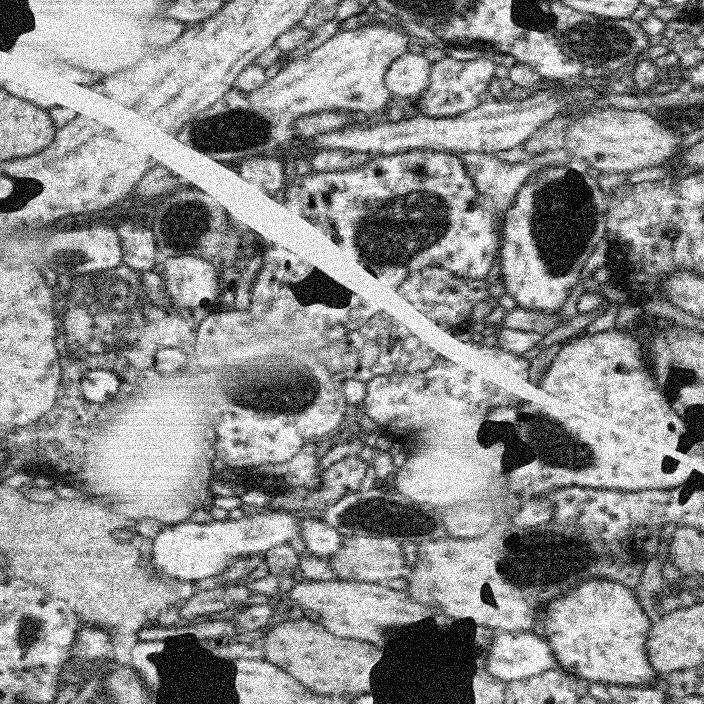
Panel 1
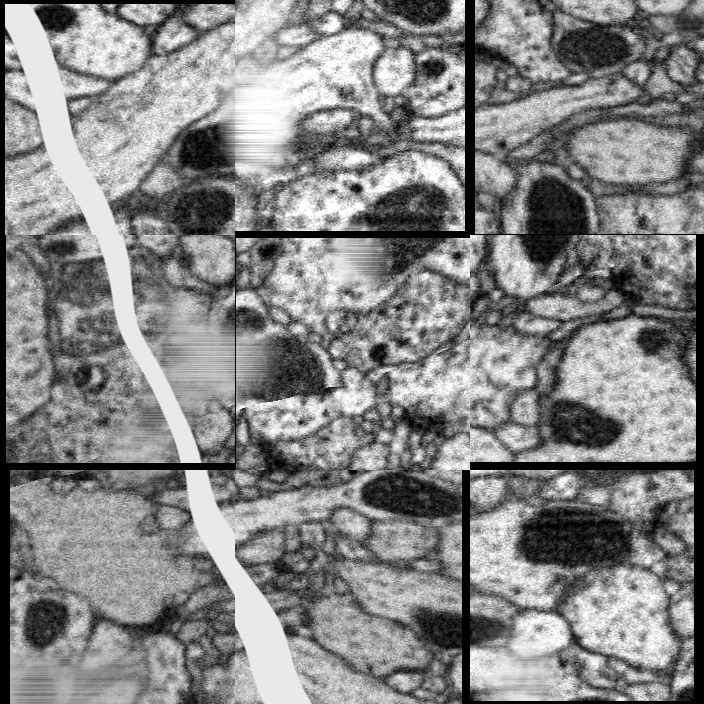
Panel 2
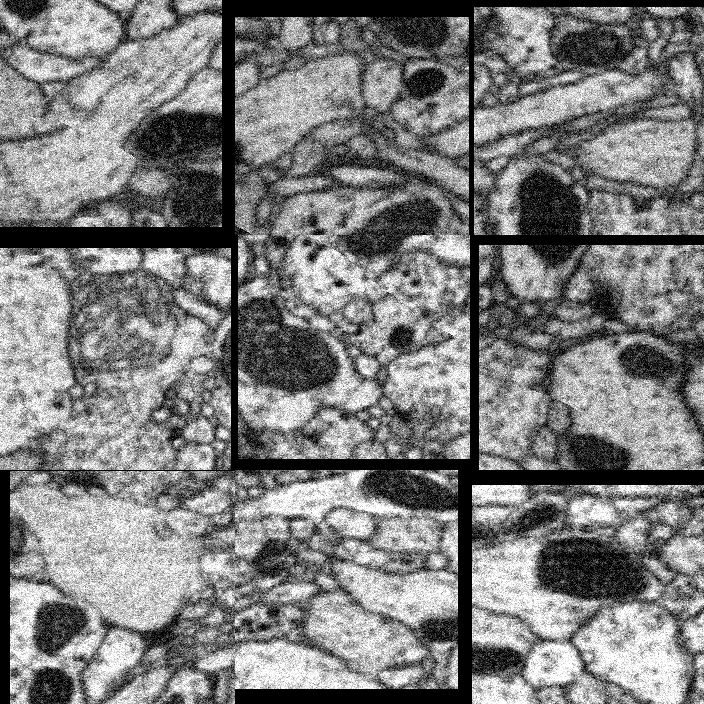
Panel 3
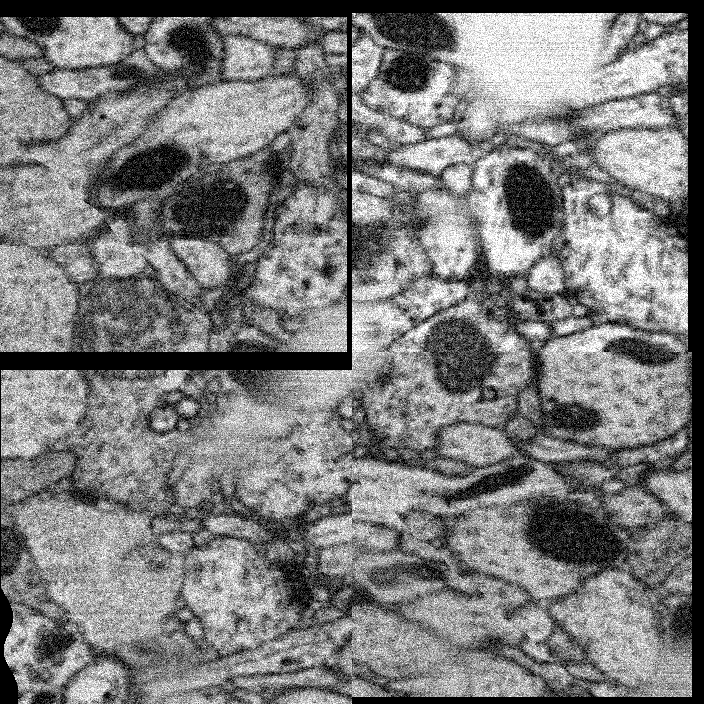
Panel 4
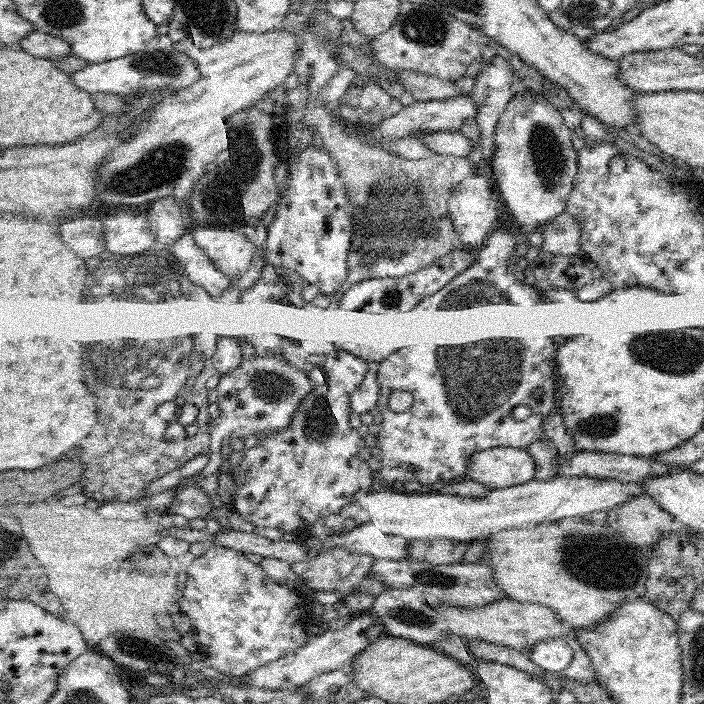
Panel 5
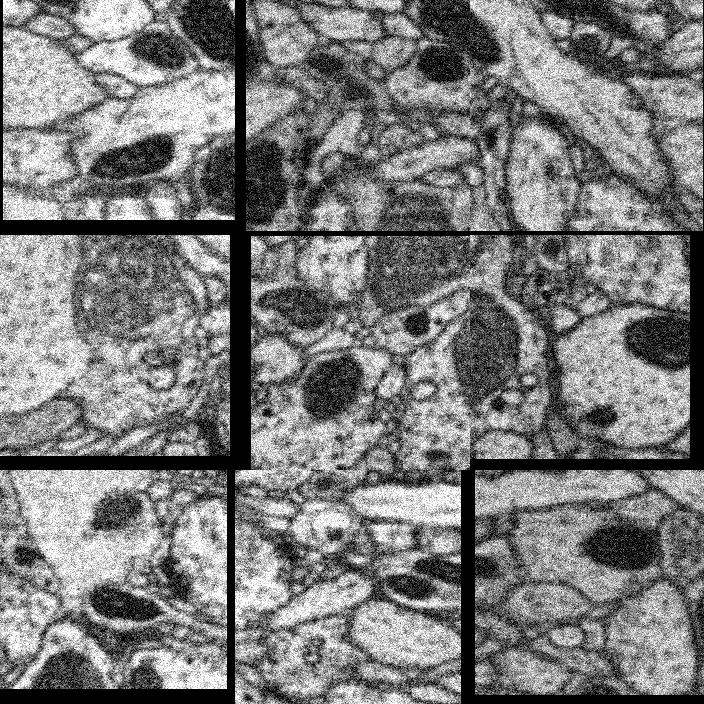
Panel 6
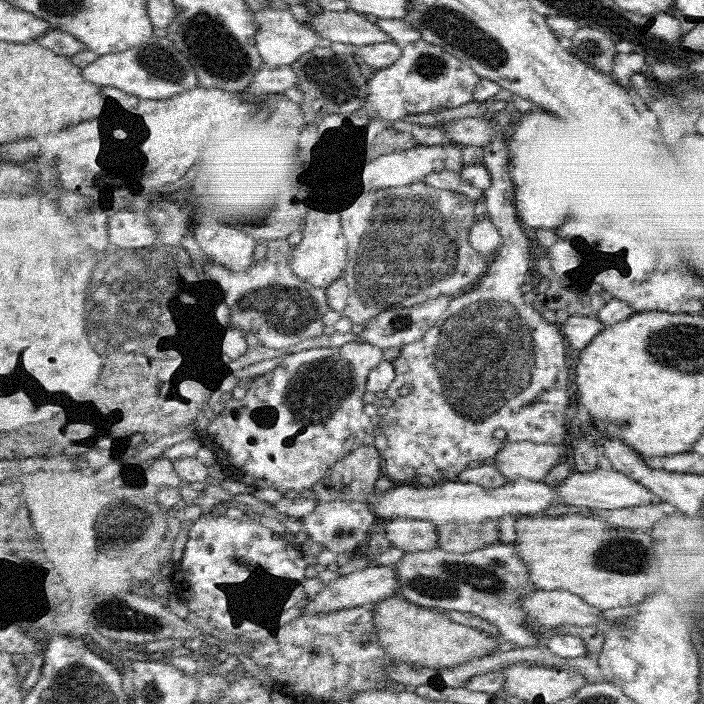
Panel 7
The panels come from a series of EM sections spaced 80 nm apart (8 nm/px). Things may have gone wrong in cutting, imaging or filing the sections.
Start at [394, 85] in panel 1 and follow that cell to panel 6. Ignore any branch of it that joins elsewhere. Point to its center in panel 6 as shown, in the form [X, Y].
[390, 52]

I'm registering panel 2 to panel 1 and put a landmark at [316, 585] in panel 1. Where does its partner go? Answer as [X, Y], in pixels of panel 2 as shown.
[339, 562]

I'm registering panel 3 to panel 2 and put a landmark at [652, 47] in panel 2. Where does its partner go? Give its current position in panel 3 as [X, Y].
[649, 47]

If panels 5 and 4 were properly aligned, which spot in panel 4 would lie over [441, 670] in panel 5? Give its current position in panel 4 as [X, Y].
[430, 638]

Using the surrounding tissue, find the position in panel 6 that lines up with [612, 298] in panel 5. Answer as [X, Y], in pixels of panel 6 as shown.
[605, 317]

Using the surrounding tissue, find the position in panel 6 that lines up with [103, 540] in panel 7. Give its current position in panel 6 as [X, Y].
[95, 525]

